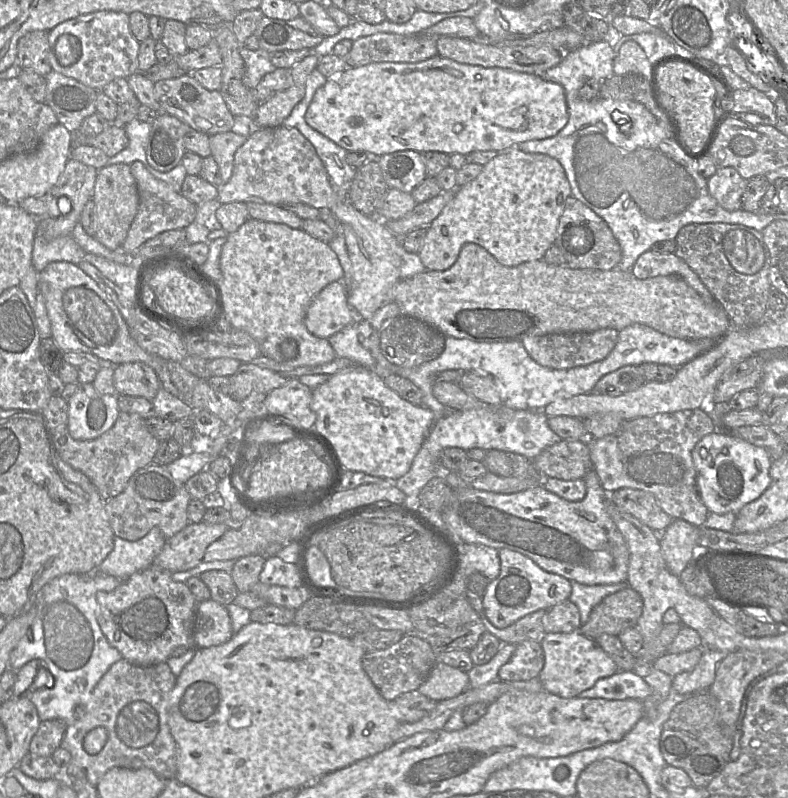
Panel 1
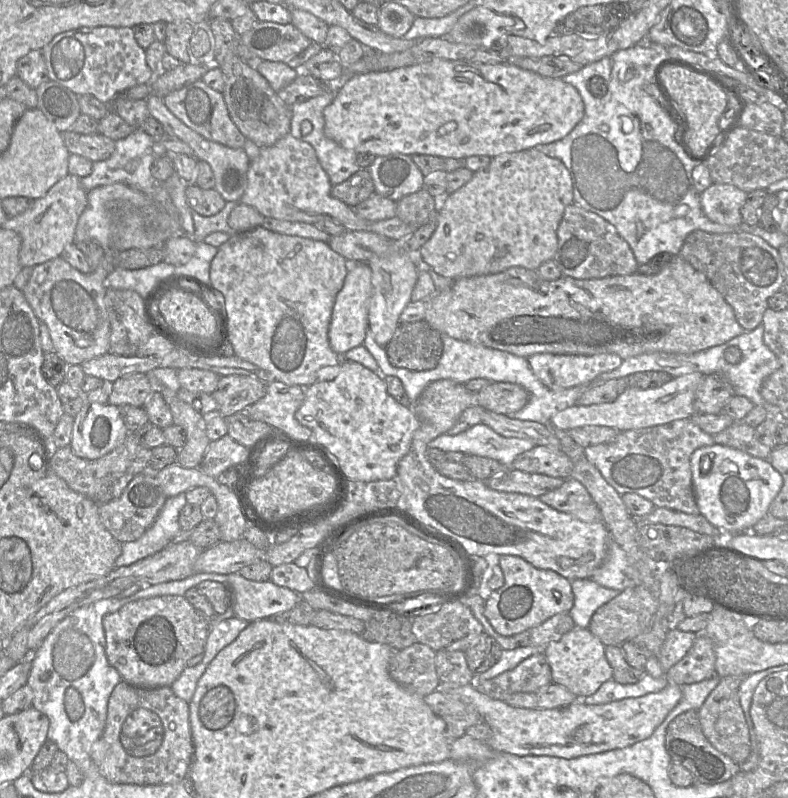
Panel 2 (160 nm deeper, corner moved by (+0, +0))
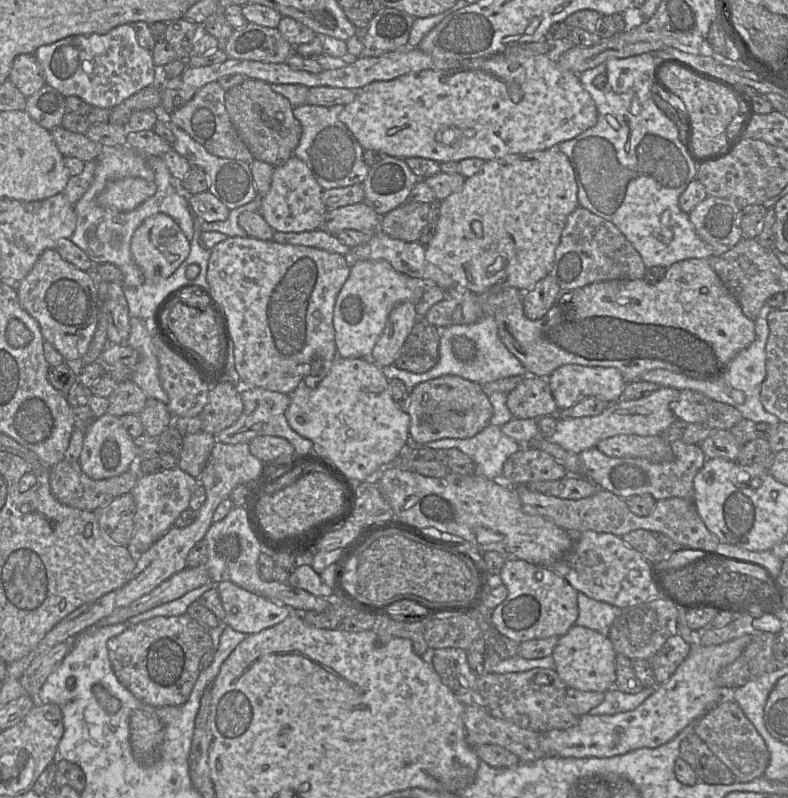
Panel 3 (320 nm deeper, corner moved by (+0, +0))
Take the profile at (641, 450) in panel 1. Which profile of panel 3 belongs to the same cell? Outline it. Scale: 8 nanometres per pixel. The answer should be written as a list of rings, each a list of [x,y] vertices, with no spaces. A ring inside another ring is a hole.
[[[680,440],[670,442],[674,458],[668,462],[653,463],[643,458],[608,457],[596,448],[581,452],[580,475],[593,482],[599,489],[607,490],[627,499],[633,495],[650,494],[656,501],[672,497],[693,500],[694,477],[707,460],[698,444],[687,444]]]

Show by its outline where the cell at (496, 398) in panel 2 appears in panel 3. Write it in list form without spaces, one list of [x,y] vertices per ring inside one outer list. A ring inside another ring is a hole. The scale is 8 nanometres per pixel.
[[[526,375],[521,383],[506,395],[506,406],[514,419],[539,419],[557,415],[558,407],[546,378]]]

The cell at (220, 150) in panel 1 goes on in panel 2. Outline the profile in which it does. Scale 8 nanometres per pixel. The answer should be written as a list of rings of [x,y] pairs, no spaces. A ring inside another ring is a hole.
[[[151,94],[146,99],[146,103],[149,109],[149,113],[157,121],[161,123],[164,128],[164,132],[173,135],[183,142],[185,142],[193,152],[193,156],[198,161],[207,162],[215,177],[215,189],[222,196],[226,202],[237,201],[241,199],[247,186],[247,171],[250,161],[243,148],[233,149],[214,141],[210,141],[194,130],[186,126],[181,120],[179,120],[170,110],[165,106],[163,98]]]

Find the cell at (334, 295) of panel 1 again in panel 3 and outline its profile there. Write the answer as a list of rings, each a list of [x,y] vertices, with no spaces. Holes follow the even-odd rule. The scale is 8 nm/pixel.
[[[364,260],[351,263],[350,274],[334,305],[333,325],[338,356],[342,358],[370,358],[382,334],[390,312],[399,304],[422,298],[427,282],[396,271],[383,260]]]

